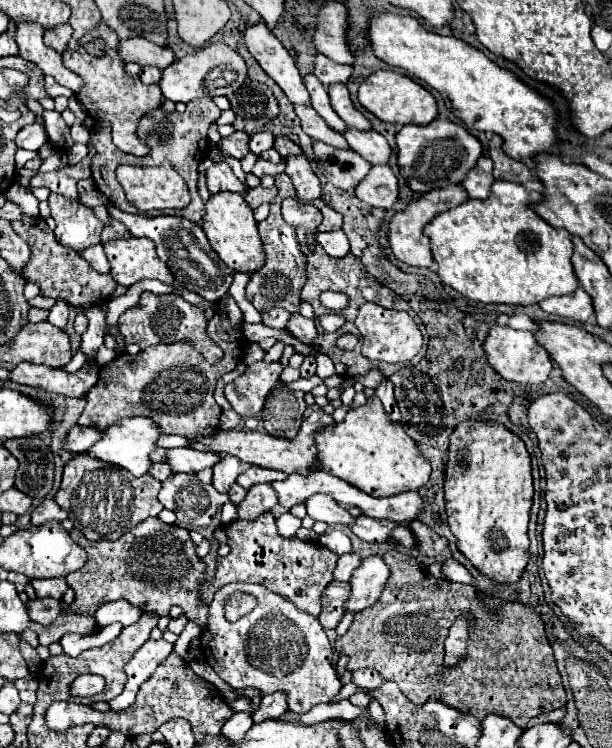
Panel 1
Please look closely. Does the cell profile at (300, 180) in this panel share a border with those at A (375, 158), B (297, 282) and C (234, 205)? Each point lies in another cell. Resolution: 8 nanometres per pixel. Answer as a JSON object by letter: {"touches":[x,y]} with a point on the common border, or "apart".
{"A":"apart","B":{"touches":[292,183]},"C":"apart"}

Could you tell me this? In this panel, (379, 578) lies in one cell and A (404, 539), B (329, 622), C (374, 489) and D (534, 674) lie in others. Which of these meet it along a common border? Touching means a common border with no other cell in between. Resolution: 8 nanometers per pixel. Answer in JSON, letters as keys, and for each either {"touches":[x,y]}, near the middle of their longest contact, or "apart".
{"A":"apart","B":{"touches":[348,595]},"C":"apart","D":{"touches":[382,588]}}

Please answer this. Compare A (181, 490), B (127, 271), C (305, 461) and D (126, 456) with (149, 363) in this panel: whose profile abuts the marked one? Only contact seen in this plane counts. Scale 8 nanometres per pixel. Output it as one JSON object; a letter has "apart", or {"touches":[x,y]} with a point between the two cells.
{"A":"apart","B":"apart","C":{"touches":[205,435]},"D":{"touches":[138,416]}}

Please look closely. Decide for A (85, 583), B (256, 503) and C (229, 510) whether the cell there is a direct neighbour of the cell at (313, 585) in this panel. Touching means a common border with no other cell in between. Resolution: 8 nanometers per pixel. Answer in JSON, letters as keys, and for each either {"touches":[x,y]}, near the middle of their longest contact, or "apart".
{"A":{"touches":[200,593]},"B":{"touches":[253,519]},"C":{"touches":[231,522]}}

